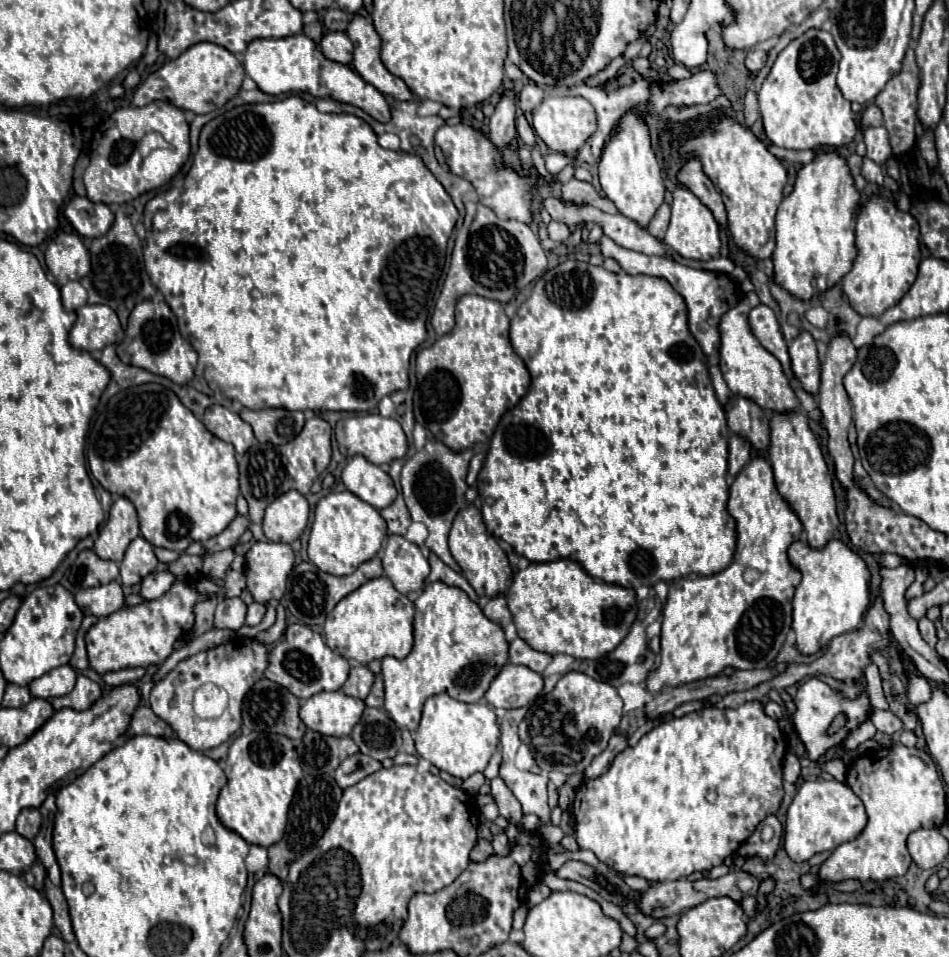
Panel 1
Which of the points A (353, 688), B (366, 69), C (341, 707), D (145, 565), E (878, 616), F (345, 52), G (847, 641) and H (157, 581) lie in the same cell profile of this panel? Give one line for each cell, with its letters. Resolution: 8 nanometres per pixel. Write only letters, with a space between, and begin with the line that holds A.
A
B
C
D
E G
F
H

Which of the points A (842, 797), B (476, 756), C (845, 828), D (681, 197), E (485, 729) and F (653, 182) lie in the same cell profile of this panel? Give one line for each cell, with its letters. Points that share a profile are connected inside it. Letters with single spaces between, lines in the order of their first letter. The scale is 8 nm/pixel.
A C
B E
D
F

